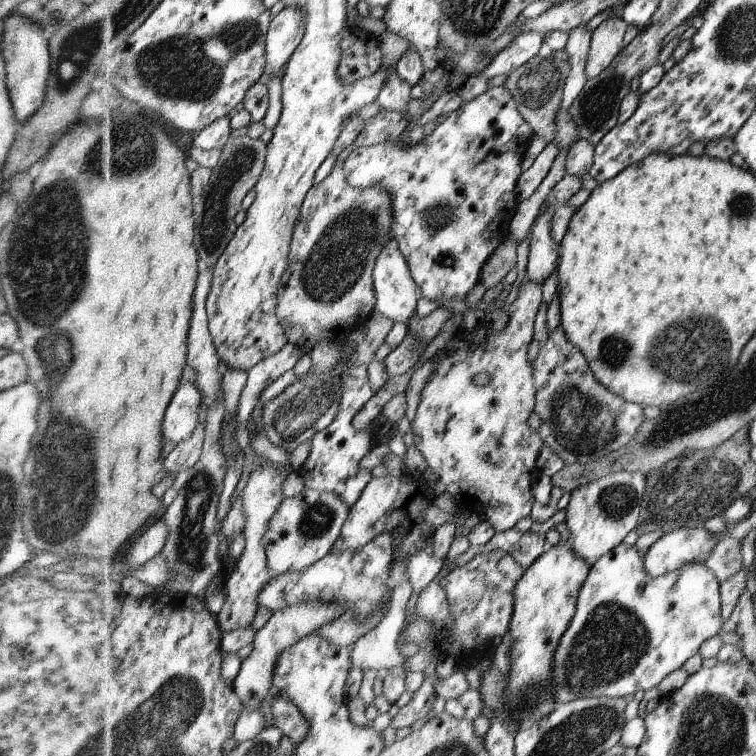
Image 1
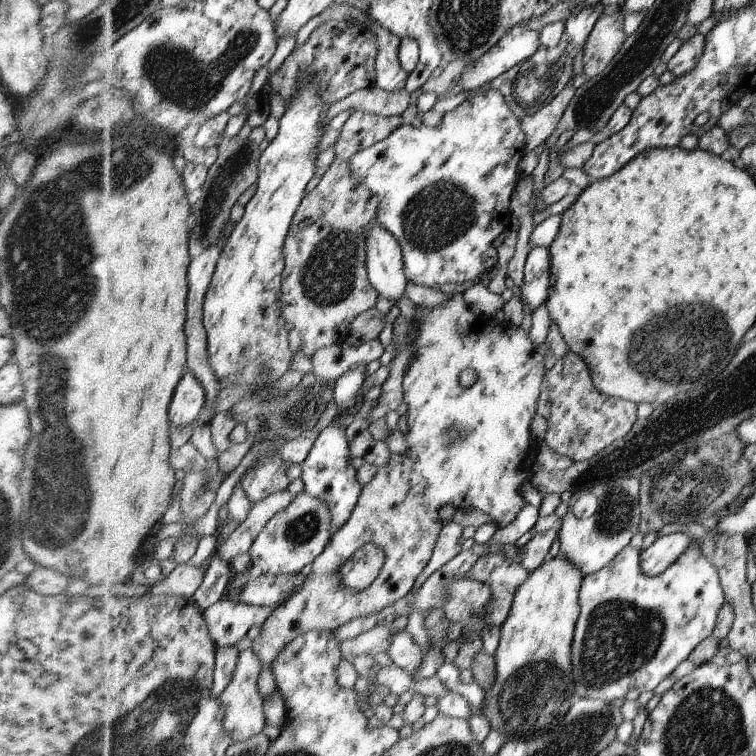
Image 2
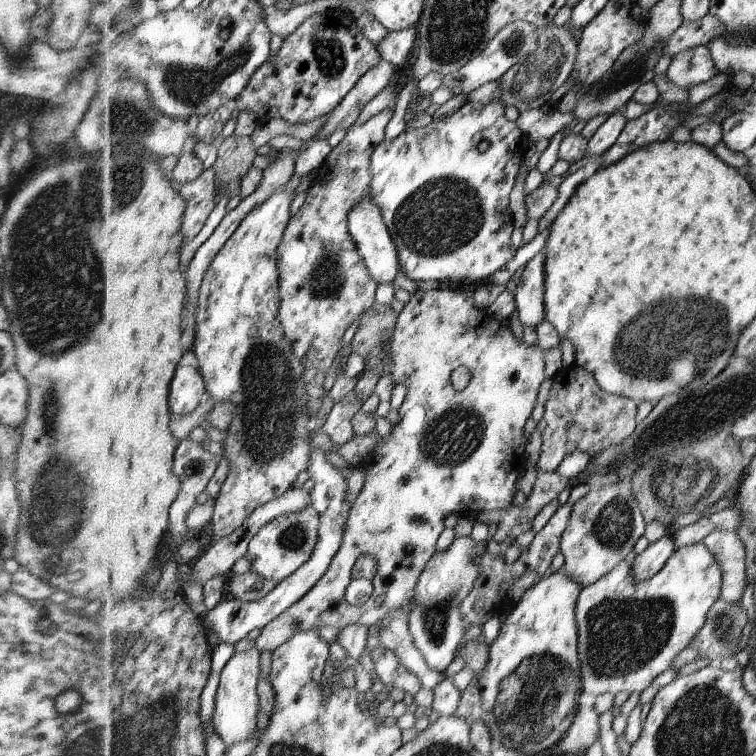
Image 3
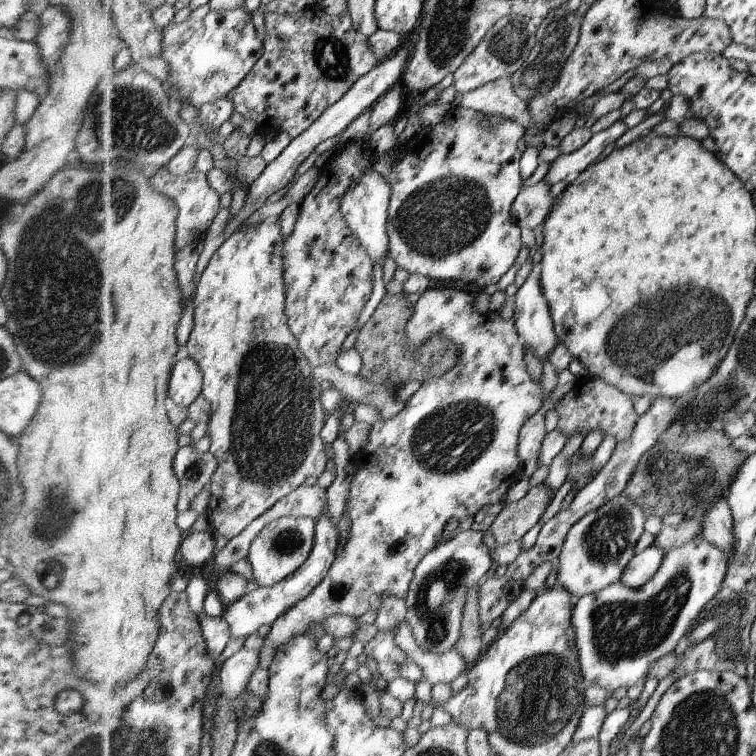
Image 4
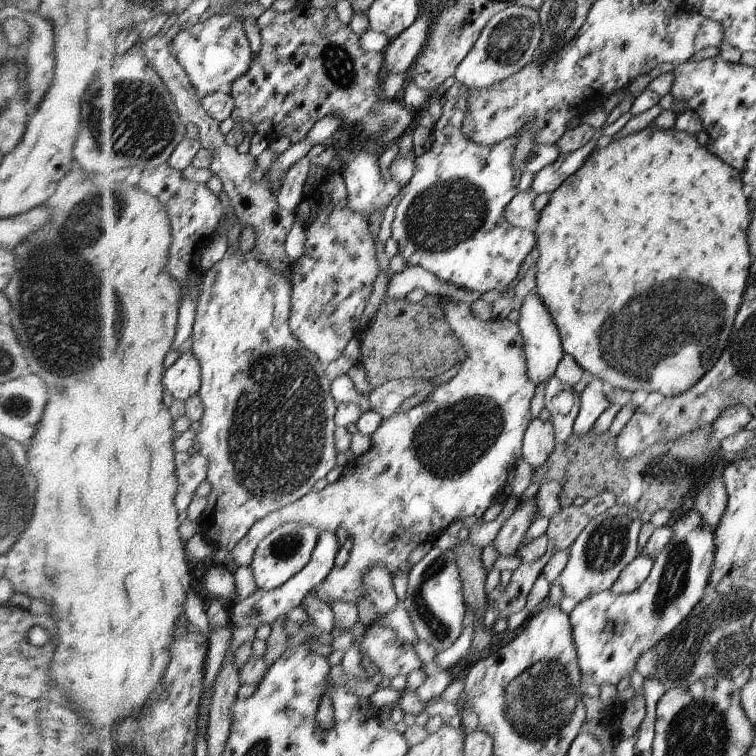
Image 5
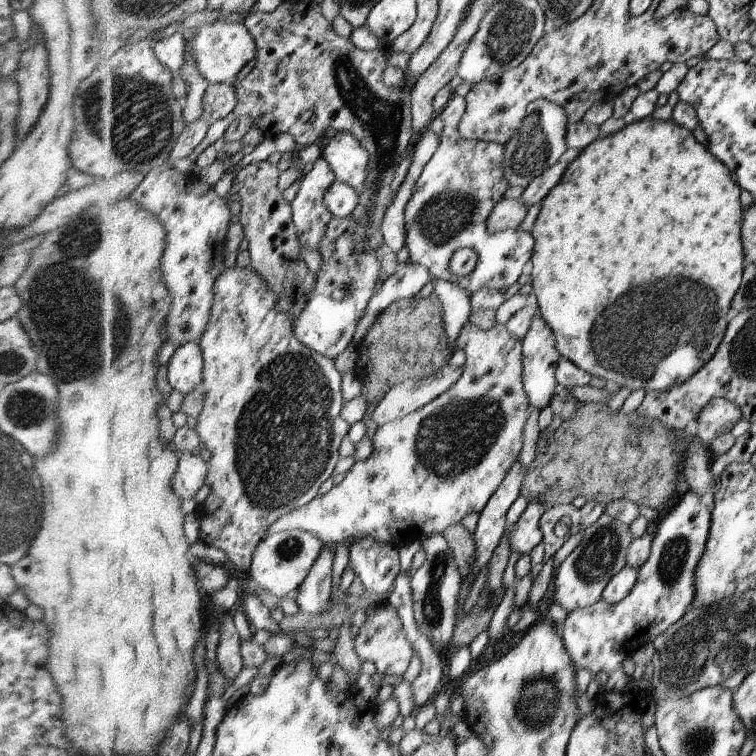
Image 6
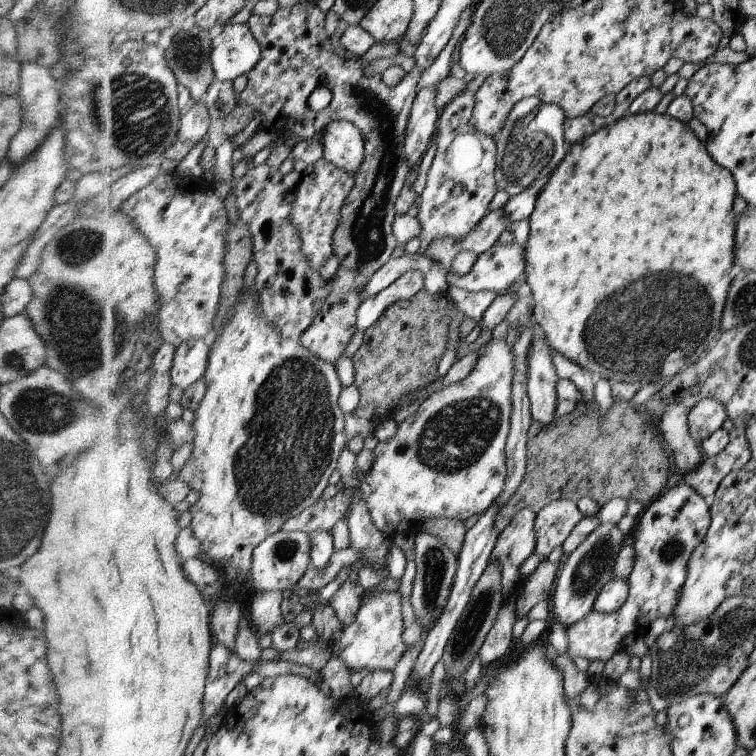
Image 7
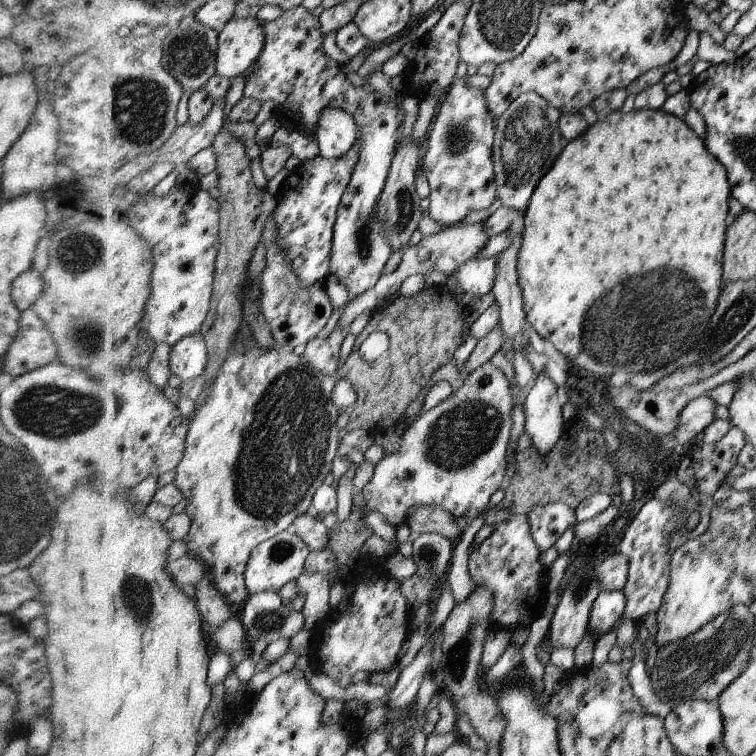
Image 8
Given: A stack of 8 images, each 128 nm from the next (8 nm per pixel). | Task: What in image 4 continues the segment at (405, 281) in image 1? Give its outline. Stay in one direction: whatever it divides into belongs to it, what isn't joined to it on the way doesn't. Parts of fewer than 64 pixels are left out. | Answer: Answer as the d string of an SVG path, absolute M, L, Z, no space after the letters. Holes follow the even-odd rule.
M372 166L370 170L361 174L357 184L352 186L346 193L343 202L343 213L351 226L351 230L360 239L365 249L369 251L370 258L374 262L383 264L385 256L389 252L389 236L387 233L387 216L389 202L391 199L391 186L388 181L383 179Z

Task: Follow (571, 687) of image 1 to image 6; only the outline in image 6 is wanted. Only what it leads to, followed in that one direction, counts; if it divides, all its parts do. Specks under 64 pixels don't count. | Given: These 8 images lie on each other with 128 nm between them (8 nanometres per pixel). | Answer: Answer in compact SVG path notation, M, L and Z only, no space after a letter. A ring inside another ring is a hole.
M688 490L670 507L663 516L656 519L656 531L653 534L649 555L637 568L638 578L630 594L627 594L620 602L610 604L601 599L592 606L576 609L567 614L564 627L560 631L565 642L568 654L573 665L579 669L590 670L595 677L598 672L606 672L610 676L605 686L608 691L622 691L631 680L632 676L622 671L622 662L632 658L633 654L644 643L653 641L658 635L665 632L669 626L680 621L690 609L696 594L696 568L702 561L705 546L709 540L712 529L712 513L702 503L701 496L692 490Z

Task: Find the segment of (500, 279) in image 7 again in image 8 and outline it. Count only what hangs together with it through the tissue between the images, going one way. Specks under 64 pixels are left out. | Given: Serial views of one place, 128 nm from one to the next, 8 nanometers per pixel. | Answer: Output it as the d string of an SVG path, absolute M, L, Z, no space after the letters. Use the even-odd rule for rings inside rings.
M498 258L468 259L455 273L466 294L480 299L493 289L498 274Z

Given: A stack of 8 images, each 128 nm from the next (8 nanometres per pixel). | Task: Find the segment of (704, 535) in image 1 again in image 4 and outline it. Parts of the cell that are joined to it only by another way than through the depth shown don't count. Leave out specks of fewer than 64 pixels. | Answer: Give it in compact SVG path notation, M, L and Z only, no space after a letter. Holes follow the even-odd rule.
M652 544L651 547L640 552L640 554L634 555L626 572L622 574L621 581L630 588L640 588L653 577L653 574L658 572L664 556L665 551Z

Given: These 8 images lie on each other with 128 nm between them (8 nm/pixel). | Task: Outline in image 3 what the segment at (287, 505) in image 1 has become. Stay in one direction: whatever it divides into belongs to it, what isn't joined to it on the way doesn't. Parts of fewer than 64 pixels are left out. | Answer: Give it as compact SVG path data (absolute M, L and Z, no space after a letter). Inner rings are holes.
M312 504L306 510L278 517L264 526L249 546L247 557L253 564L253 570L278 584L285 581L310 562L321 540L321 524L321 514Z

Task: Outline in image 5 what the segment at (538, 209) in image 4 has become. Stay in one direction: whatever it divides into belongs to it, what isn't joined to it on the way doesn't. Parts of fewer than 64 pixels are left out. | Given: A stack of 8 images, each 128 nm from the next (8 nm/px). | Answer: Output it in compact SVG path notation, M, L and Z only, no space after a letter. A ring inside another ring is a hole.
M530 188L519 192L506 206L504 216L510 224L521 229L536 230L539 212L534 209L534 199L538 195Z

